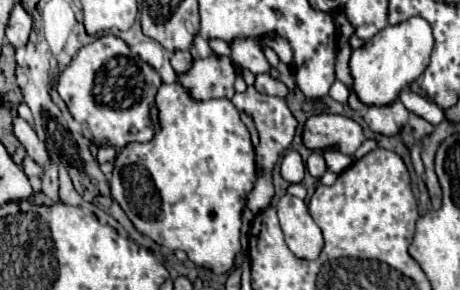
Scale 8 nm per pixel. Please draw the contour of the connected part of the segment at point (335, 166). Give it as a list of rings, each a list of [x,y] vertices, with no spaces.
[[[324,152],[324,158],[326,158],[326,164],[328,164],[328,170],[340,174],[354,158],[352,156],[346,156],[342,152]]]

